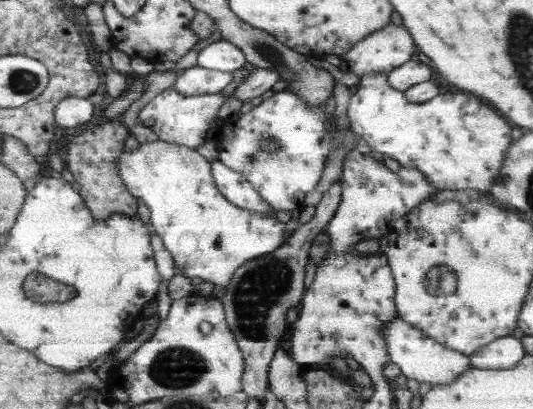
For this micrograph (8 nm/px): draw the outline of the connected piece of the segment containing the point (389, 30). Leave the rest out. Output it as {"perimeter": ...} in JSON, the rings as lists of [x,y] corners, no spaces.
{"perimeter":[[[389,21],[382,29],[370,34],[362,42],[352,46],[350,51],[337,57],[339,61],[338,67],[343,72],[351,71],[358,77],[378,72],[388,74],[389,71],[396,69],[396,67],[401,66],[406,61],[410,61],[416,51],[418,51],[418,46],[416,46],[416,42],[414,42],[414,38],[412,38],[412,34],[408,32],[406,26],[404,24],[395,25]]]}

